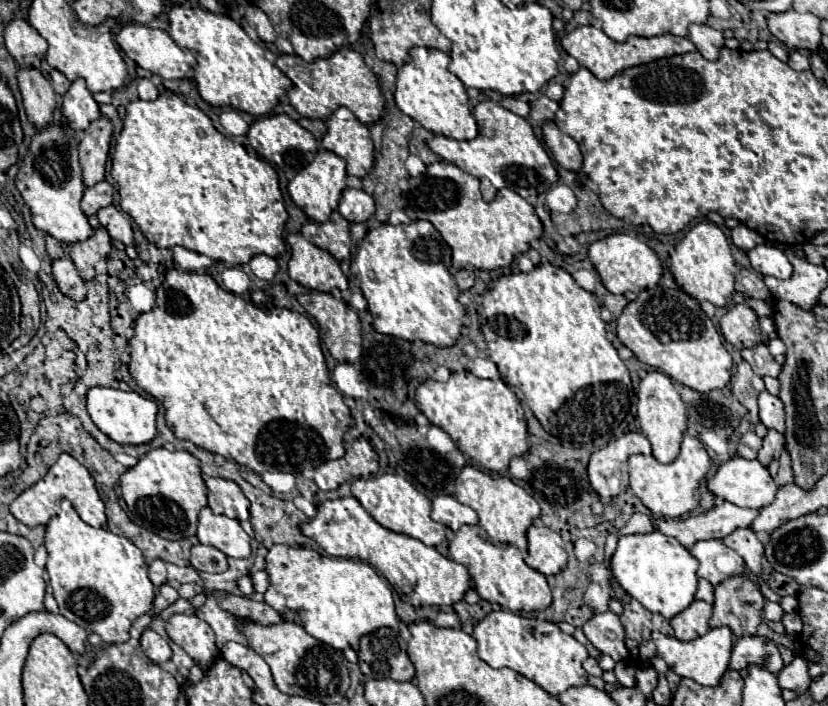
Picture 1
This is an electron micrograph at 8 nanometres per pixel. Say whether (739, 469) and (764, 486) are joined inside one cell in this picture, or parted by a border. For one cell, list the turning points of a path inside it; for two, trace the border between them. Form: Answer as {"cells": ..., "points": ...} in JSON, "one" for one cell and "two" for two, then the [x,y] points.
{"cells":"one","points":[[748,482]]}

